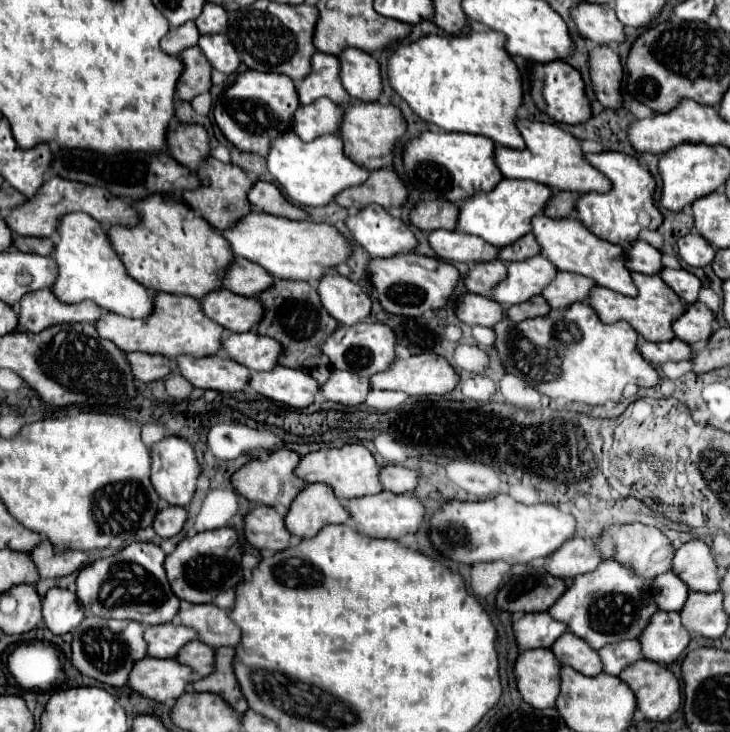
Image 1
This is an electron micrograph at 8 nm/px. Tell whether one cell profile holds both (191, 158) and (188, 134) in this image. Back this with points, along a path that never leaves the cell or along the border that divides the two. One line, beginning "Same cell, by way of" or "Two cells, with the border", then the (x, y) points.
Same cell, by way of (186, 146)

